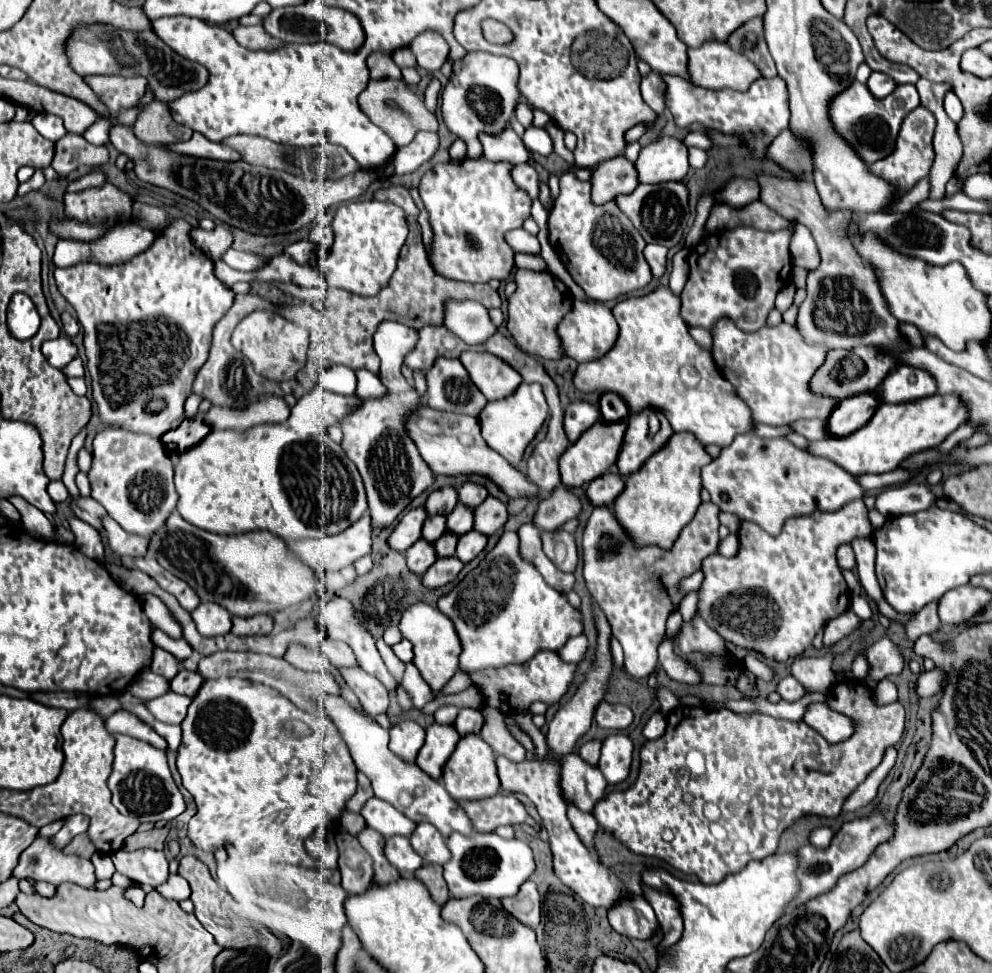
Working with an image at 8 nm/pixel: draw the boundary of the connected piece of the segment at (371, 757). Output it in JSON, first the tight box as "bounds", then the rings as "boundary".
{"bounds":[319,695,475,837],"boundary":[[[321,695],[319,703],[325,709],[325,713],[333,719],[337,729],[341,731],[341,737],[345,739],[357,769],[369,777],[375,797],[391,803],[397,811],[401,811],[405,817],[409,817],[415,823],[427,821],[427,823],[435,825],[445,837],[449,837],[453,831],[459,831],[461,835],[475,833],[475,827],[473,827],[471,819],[467,819],[465,809],[453,797],[449,797],[443,783],[425,775],[425,771],[421,771],[415,763],[405,763],[403,759],[399,759],[397,755],[393,755],[389,751],[389,747],[387,747],[389,731],[387,729],[383,729],[375,719],[369,719],[369,717],[363,717],[361,713],[357,713],[341,697]]]}

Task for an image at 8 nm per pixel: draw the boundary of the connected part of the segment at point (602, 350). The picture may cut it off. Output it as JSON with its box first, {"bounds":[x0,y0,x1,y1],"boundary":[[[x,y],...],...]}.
{"bounds":[557,301,619,363],"boundary":[[[575,301],[575,309],[571,309],[565,315],[565,319],[557,327],[557,333],[561,339],[563,355],[575,359],[577,363],[583,363],[583,361],[593,361],[593,359],[599,359],[601,355],[605,355],[615,345],[619,327],[617,327],[617,321],[615,321],[611,309],[605,307],[603,303]]]}

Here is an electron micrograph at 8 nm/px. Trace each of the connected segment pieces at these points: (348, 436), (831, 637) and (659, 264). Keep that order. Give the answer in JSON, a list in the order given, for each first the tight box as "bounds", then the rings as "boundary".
[{"bounds":[341,321,435,529],"boundary":[[[383,321],[379,323],[373,335],[375,352],[381,359],[379,379],[387,387],[383,397],[363,399],[361,407],[353,411],[353,415],[345,415],[341,419],[343,441],[341,447],[345,455],[357,465],[369,501],[369,513],[373,517],[373,527],[385,529],[391,525],[397,515],[425,489],[429,489],[435,481],[433,471],[421,459],[413,439],[405,431],[405,419],[425,405],[423,397],[415,391],[411,383],[401,375],[401,366],[405,356],[414,349],[418,341],[418,332],[411,327],[405,327],[397,321]]]},{"bounds":[823,611,861,647],"boundary":[[[849,611],[849,613],[839,615],[837,619],[833,619],[833,621],[827,623],[825,633],[823,633],[823,645],[825,645],[825,647],[835,645],[835,643],[841,641],[843,637],[851,635],[859,625],[861,625],[861,619],[859,619],[855,613]]]},{"bounds":[645,245,667,279],"boundary":[[[647,245],[645,247],[645,259],[651,265],[651,273],[655,279],[659,279],[665,273],[667,265],[667,247],[661,245]]]}]

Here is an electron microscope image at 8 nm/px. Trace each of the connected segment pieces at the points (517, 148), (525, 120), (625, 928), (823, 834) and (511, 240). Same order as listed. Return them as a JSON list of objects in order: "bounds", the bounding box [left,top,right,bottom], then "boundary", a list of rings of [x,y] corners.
[{"bounds":[481,127,529,163],"boundary":[[[507,127],[501,135],[481,135],[481,147],[483,157],[493,163],[525,163],[529,153],[525,151],[523,141],[517,137],[517,133]]]},{"bounds":[515,103,533,127],"boundary":[[[517,103],[517,107],[515,107],[515,117],[519,119],[519,123],[523,125],[523,127],[529,127],[531,125],[531,121],[533,121],[533,111],[531,111],[531,107],[527,105],[527,103]]]},{"bounds":[609,893,659,939],"boundary":[[[633,893],[631,899],[609,909],[609,923],[619,935],[633,939],[651,939],[659,931],[659,921],[651,905],[641,895]]]},{"bounds":[811,827,833,849],"boundary":[[[819,827],[819,829],[813,829],[811,831],[811,843],[817,847],[817,849],[825,849],[829,847],[831,839],[833,839],[833,831],[831,829],[825,829],[825,827]]]},{"bounds":[505,229,539,253],"boundary":[[[513,229],[505,233],[505,241],[509,243],[509,247],[513,247],[513,251],[523,253],[523,251],[539,251],[539,241],[537,237],[529,235],[525,229]]]}]

